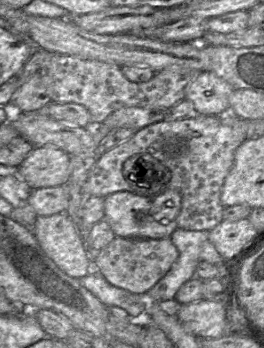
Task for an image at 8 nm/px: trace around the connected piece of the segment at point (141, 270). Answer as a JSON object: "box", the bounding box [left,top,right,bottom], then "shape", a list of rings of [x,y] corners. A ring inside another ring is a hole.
{"box":[93,238,178,296],"shape":[[[169,238],[115,239],[93,258],[93,267],[113,286],[138,296],[146,295],[170,270],[178,258],[178,250]]]}

